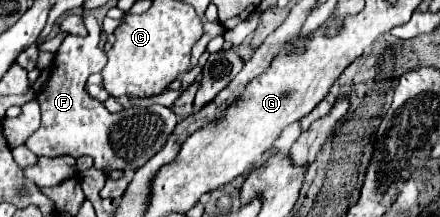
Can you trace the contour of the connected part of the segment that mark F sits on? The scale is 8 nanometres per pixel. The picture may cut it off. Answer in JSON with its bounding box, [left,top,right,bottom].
[25,16,177,170]

